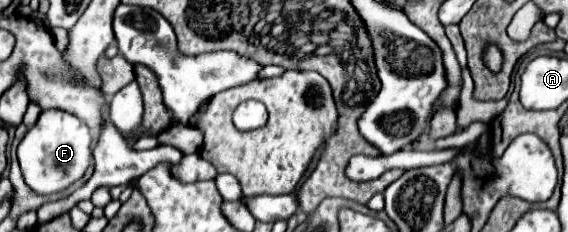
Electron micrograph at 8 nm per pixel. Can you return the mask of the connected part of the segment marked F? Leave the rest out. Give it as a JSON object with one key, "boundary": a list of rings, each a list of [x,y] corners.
{"boundary":[[[45,110],[17,148],[25,182],[39,194],[61,192],[79,180],[91,164],[91,134],[85,122],[61,110]]]}

